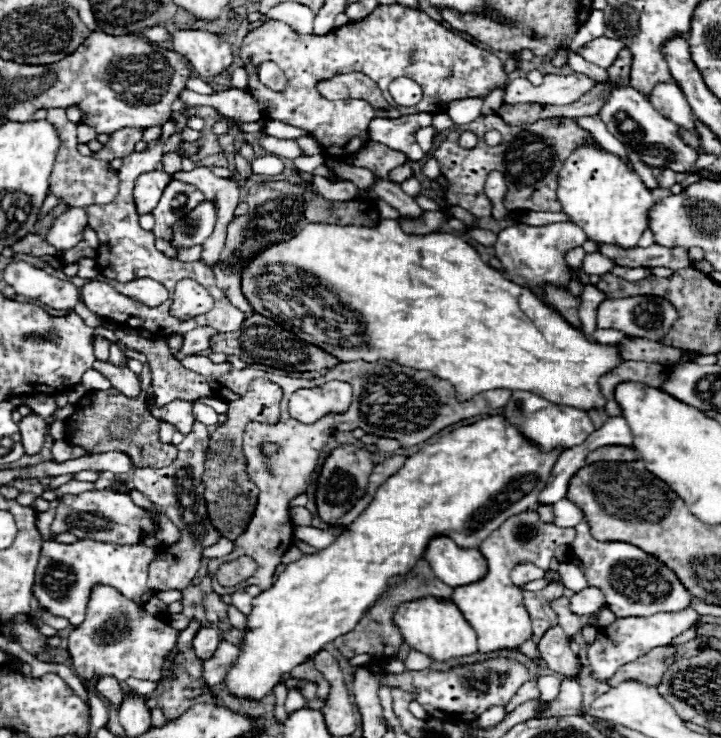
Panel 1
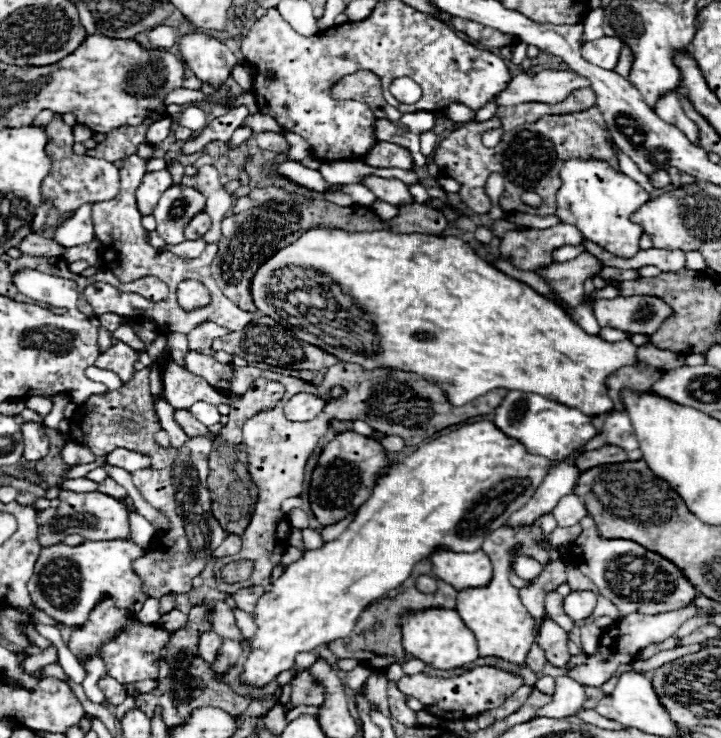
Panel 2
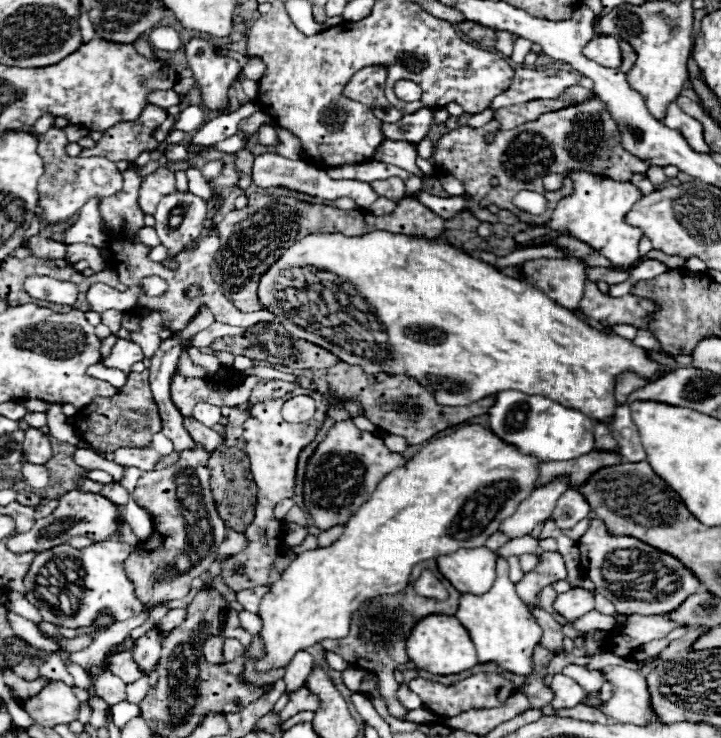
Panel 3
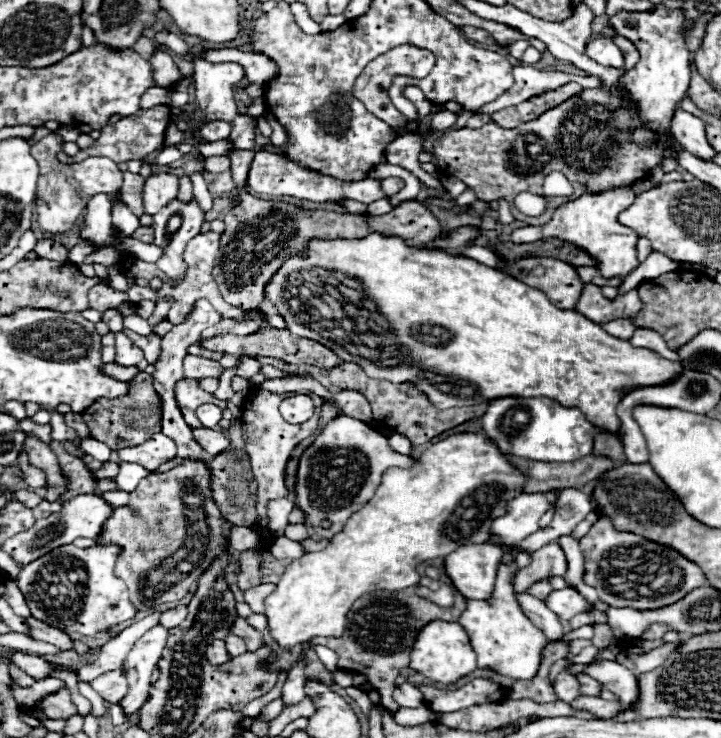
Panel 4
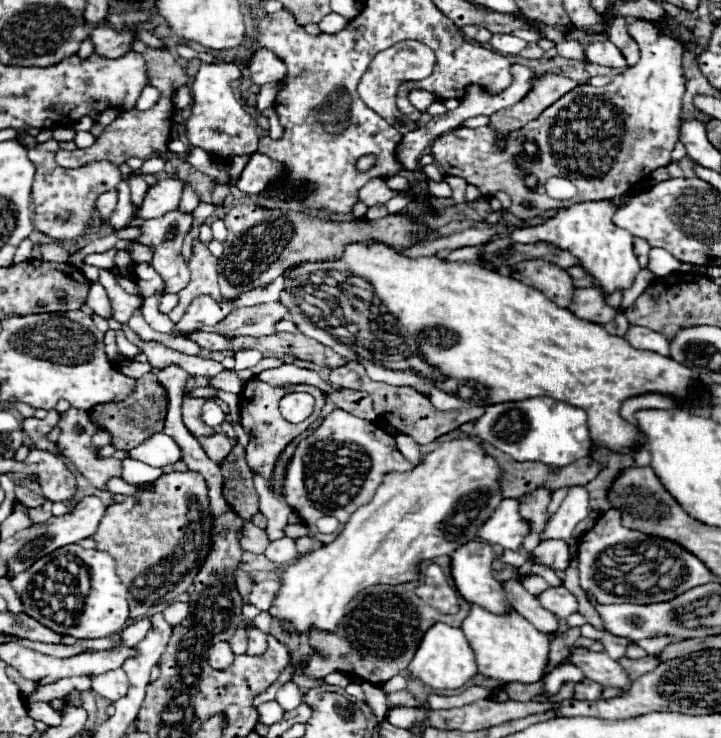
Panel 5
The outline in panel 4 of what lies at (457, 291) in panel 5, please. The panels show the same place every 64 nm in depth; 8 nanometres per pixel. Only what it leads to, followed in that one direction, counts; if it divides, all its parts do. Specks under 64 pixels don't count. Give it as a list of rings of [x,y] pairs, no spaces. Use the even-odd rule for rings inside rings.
[[[378,232],[354,240],[316,238],[308,242],[306,250],[308,258],[290,256],[265,288],[266,299],[275,305],[286,328],[334,350],[344,362],[362,366],[370,378],[416,384],[440,410],[490,402],[502,396],[546,396],[562,406],[580,408],[596,428],[616,434],[620,426],[616,406],[622,388],[664,384],[674,380],[682,370],[678,362],[610,336],[582,314],[556,308],[544,292],[472,258],[452,256],[440,248],[406,246],[402,238]],[[314,266],[342,272],[362,282],[362,292],[374,300],[376,308],[396,330],[396,342],[406,348],[406,364],[378,368],[297,322],[288,303],[282,303],[287,301],[282,284],[290,272],[312,270]],[[422,370],[468,380],[478,392],[468,398],[440,392],[426,378],[418,378]]]

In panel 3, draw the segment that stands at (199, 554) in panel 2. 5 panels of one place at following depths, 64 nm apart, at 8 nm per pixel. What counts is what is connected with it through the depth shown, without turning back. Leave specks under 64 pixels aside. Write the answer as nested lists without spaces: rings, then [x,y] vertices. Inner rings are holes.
[[[196,444],[194,448],[184,450],[174,466],[164,470],[146,470],[136,482],[132,496],[150,512],[154,530],[148,540],[140,542],[122,520],[118,540],[128,542],[134,548],[130,558],[126,558],[126,572],[134,580],[136,596],[144,606],[184,598],[190,592],[190,582],[208,572],[210,564],[218,556],[220,544],[224,542],[226,526],[212,500],[208,456],[210,452]]]

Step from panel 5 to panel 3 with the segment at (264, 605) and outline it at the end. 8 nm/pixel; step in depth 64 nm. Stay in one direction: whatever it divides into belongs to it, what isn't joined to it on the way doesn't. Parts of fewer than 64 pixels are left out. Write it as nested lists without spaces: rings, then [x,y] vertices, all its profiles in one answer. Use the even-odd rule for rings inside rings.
[[[258,586],[255,588],[248,588],[248,590],[242,590],[242,592],[236,592],[236,600],[242,604],[244,610],[248,612],[258,612],[258,606],[260,606],[260,600],[264,594],[268,594],[270,586]]]

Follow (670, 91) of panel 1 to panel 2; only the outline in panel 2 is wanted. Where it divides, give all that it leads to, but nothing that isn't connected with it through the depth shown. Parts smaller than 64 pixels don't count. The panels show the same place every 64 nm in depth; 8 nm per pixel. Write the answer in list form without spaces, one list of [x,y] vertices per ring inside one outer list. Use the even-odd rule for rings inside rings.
[[[672,90],[672,92],[666,92],[658,98],[656,106],[654,106],[656,114],[664,120],[664,122],[670,122],[674,126],[678,126],[686,138],[690,138],[690,142],[694,142],[698,146],[698,126],[686,116],[682,104],[680,104],[680,98],[678,98],[678,92]]]

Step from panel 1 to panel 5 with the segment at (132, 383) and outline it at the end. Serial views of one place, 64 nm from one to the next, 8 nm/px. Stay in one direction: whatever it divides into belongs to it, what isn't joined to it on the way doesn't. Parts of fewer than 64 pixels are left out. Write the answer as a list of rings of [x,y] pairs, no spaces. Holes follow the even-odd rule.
[[[116,330],[116,346],[118,346],[120,356],[122,356],[126,362],[132,362],[138,354],[142,354],[142,350],[140,350],[138,346],[134,346],[132,342],[128,342],[128,338],[124,336],[122,330]]]

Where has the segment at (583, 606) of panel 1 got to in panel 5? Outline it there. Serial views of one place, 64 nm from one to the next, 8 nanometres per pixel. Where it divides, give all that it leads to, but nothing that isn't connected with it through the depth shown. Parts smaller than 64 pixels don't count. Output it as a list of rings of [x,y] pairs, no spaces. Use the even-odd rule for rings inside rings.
[[[560,586],[560,588],[548,588],[546,592],[542,592],[538,596],[538,600],[540,600],[540,604],[546,610],[556,614],[558,618],[568,618],[570,614],[578,612],[578,600],[576,600],[576,596],[570,590],[566,590],[564,586]]]

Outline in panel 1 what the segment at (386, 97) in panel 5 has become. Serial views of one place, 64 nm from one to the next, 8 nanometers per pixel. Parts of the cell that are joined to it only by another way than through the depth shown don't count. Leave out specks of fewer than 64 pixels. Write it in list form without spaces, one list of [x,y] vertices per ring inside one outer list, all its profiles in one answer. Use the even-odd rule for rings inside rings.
[[[360,72],[350,74],[336,74],[330,80],[322,80],[316,84],[316,90],[330,100],[346,100],[346,98],[362,98],[374,106],[374,110],[382,112],[376,114],[378,118],[400,118],[400,112],[386,104],[384,96],[380,94],[380,88],[374,80]]]

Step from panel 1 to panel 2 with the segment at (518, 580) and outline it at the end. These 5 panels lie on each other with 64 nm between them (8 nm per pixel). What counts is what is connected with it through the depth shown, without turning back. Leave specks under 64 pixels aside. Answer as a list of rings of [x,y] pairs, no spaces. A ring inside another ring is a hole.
[[[516,558],[514,572],[522,580],[534,580],[538,578],[538,572],[542,572],[542,566],[538,566],[534,558]]]

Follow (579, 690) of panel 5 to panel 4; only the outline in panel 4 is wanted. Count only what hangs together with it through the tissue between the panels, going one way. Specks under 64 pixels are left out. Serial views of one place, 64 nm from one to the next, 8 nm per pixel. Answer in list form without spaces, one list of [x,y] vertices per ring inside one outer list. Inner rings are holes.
[[[580,672],[580,674],[576,674],[576,680],[580,682],[580,692],[584,696],[598,696],[600,694],[600,682],[594,680],[594,678],[590,678],[588,674]]]

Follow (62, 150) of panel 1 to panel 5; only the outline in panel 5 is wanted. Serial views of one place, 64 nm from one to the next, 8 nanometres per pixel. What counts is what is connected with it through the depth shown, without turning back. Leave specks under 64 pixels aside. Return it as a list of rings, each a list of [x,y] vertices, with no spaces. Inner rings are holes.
[[[54,138],[36,144],[28,150],[30,160],[36,166],[34,186],[32,186],[32,208],[34,208],[34,226],[44,232],[46,236],[52,236],[56,240],[68,240],[78,234],[82,234],[90,220],[94,218],[94,202],[102,192],[114,190],[120,180],[120,168],[116,168],[112,162],[90,162],[80,168],[62,168],[56,164],[54,154],[60,150],[60,142]]]

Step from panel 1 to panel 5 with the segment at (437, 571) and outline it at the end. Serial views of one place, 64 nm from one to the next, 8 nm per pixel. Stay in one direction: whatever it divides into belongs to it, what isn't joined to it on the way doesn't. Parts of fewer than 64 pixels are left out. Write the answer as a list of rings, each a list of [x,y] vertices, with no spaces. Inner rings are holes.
[[[570,488],[566,498],[562,500],[558,512],[552,516],[552,520],[546,524],[544,532],[540,534],[540,542],[546,542],[550,538],[562,538],[568,540],[572,536],[572,530],[580,520],[584,520],[592,512],[590,508],[590,496],[586,488]],[[486,542],[464,544],[450,554],[450,560],[452,560],[450,566],[452,566],[454,586],[464,600],[468,600],[470,604],[480,604],[490,612],[504,612],[504,606],[508,600],[506,600],[506,594],[500,588],[500,584],[492,572],[492,562],[496,560],[496,552],[490,544],[486,544]]]

